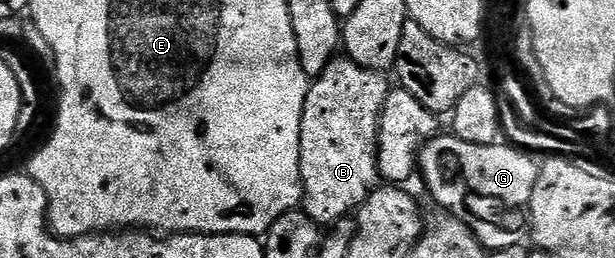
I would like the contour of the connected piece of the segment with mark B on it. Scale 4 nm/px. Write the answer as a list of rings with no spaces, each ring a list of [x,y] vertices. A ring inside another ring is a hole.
[[[345,55],[335,56],[334,60],[324,67],[322,74],[310,82],[310,90],[304,99],[304,115],[300,119],[300,179],[302,180],[301,212],[312,218],[320,227],[333,227],[339,221],[347,220],[351,215],[357,214],[358,209],[368,199],[368,195],[379,184],[378,176],[378,128],[380,115],[384,111],[384,103],[388,99],[392,88],[391,82],[385,81],[383,74],[377,69],[365,69],[350,60]]]

